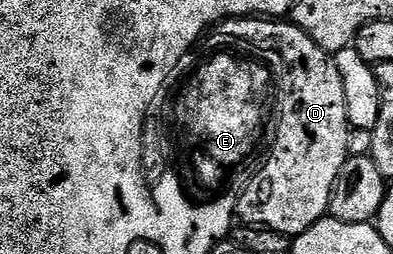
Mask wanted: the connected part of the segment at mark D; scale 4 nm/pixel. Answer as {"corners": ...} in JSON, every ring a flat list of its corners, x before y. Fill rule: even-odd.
{"corners":[[234,18,222,20,219,32,237,32,253,44,265,48,265,56,273,65,279,77,279,119,277,138,253,181,237,199,236,219,245,226,260,226,281,232,284,236,296,238,304,234,312,224,326,219,333,187,337,185,339,170,343,170,349,159,347,134,350,124,347,114,347,100,344,98,343,79,339,76,334,57,324,52,298,24,285,18]]}

